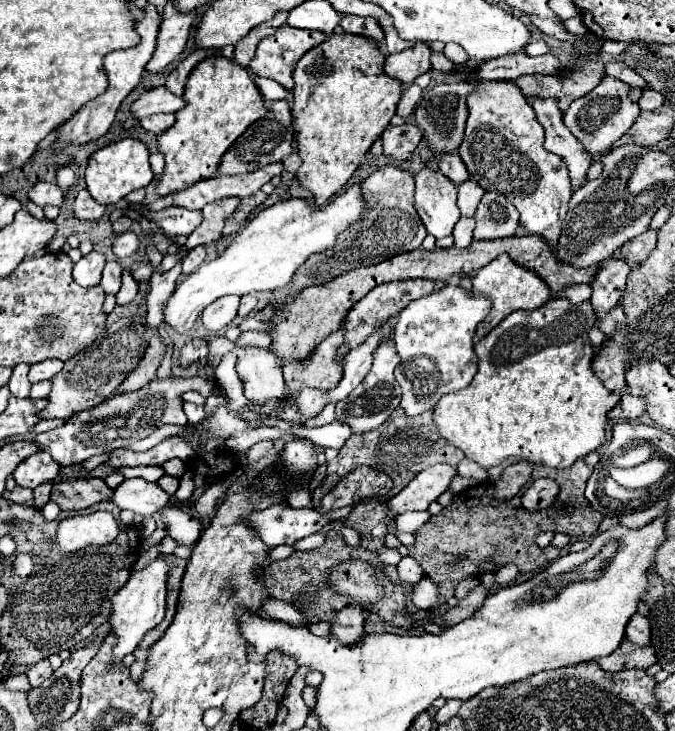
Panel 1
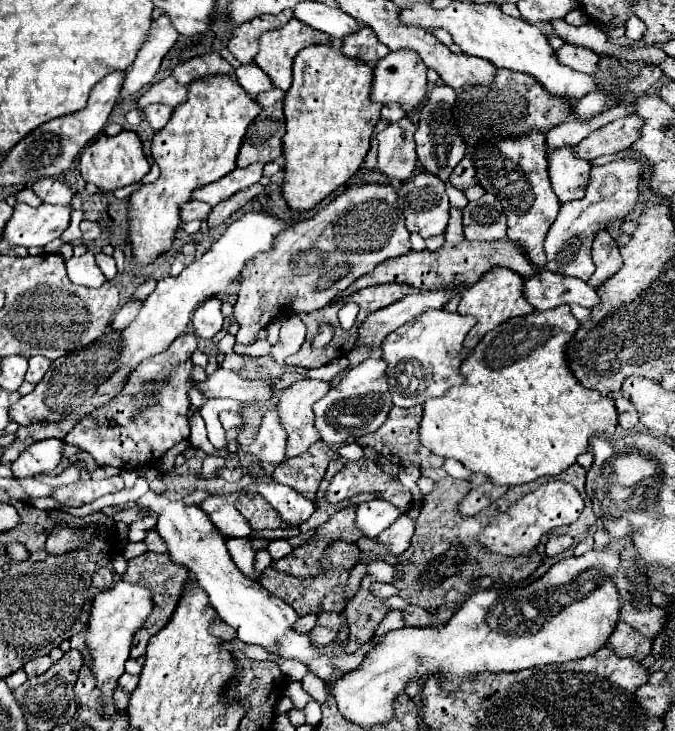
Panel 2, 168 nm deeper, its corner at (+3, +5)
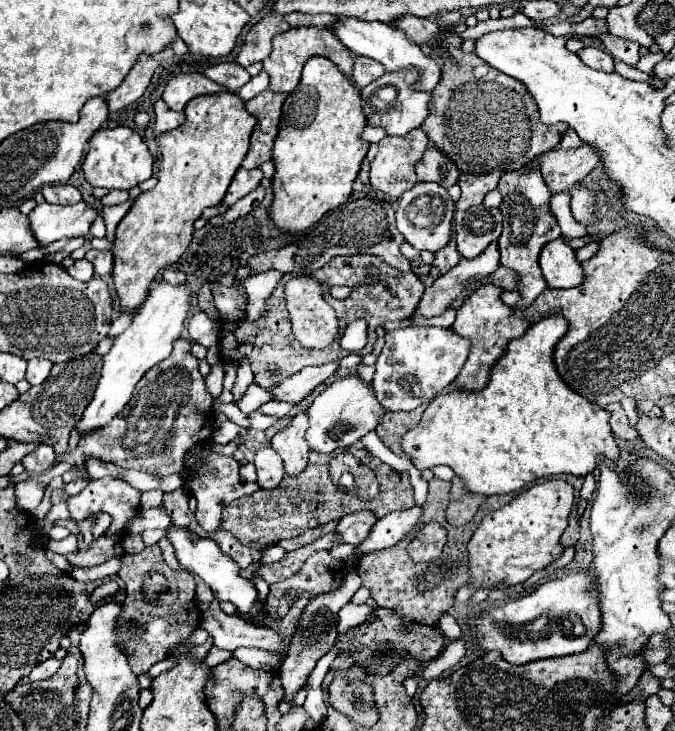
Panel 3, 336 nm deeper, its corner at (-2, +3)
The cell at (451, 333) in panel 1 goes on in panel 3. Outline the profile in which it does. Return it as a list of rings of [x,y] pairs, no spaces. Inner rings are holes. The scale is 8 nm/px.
[[[407,326],[385,334],[385,346],[375,362],[373,390],[379,404],[385,410],[415,410],[421,404],[429,404],[439,392],[449,386],[461,372],[469,354],[469,342],[457,338],[445,328],[421,328]]]

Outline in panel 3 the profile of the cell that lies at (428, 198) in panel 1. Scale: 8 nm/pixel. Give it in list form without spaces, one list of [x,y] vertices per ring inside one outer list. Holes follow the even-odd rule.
[[[417,182],[411,190],[407,190],[401,196],[399,208],[397,208],[397,230],[405,236],[405,240],[419,252],[429,250],[437,252],[441,250],[449,238],[451,238],[451,220],[453,220],[455,204],[447,190],[443,186],[437,186],[433,182]]]

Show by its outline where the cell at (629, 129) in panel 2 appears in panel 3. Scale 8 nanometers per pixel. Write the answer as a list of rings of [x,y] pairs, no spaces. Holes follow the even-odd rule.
[[[581,146],[575,150],[557,148],[551,152],[545,152],[533,162],[529,162],[523,170],[533,170],[535,166],[539,166],[549,192],[557,194],[579,184],[599,164],[601,162],[597,162],[597,156],[593,154],[593,150],[589,150],[587,146]]]

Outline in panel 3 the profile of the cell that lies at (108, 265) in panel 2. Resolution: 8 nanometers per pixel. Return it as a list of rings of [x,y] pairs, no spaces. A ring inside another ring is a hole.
[[[87,250],[85,254],[85,260],[89,260],[95,268],[95,274],[97,276],[105,276],[105,274],[111,274],[111,268],[113,268],[113,254],[109,250]]]

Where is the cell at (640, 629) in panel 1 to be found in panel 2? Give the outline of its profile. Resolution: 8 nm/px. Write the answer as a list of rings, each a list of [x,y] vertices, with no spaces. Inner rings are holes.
[[[618,622],[616,630],[610,636],[610,646],[612,650],[622,656],[622,658],[636,658],[642,660],[650,654],[652,650],[652,640],[648,640],[646,636],[642,636],[634,626],[626,624],[626,622]]]

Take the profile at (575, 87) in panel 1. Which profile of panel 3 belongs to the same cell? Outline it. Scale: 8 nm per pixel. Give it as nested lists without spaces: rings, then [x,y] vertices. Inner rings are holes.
[[[445,32],[441,36],[441,46],[445,48],[449,60],[441,64],[441,80],[431,92],[429,116],[421,124],[421,130],[425,130],[433,146],[441,150],[445,156],[449,156],[451,162],[455,162],[455,166],[459,168],[459,172],[465,172],[465,174],[491,174],[491,172],[521,170],[535,156],[557,148],[557,144],[561,142],[567,130],[555,130],[555,126],[553,128],[545,126],[539,120],[537,104],[533,102],[533,98],[529,98],[529,92],[521,86],[521,82],[493,70],[477,54],[463,52],[461,42],[463,40],[451,32]]]

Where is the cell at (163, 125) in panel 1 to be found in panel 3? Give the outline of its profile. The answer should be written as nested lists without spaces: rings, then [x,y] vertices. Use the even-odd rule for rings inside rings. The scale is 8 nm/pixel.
[[[163,100],[155,102],[155,132],[169,132],[177,126],[181,126],[185,122],[185,114],[183,112],[175,112],[171,110]]]

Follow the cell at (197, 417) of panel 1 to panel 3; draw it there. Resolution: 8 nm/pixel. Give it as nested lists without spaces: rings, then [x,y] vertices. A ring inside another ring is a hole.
[[[267,402],[265,406],[261,406],[259,408],[259,412],[263,412],[263,414],[271,414],[271,416],[277,416],[277,418],[283,418],[283,416],[287,416],[289,412],[291,412],[291,408],[293,408],[295,404],[291,404],[291,402]]]

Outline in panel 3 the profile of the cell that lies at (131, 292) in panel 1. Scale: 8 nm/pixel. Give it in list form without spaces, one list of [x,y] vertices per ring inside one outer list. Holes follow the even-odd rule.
[[[127,200],[127,202],[123,202],[123,204],[105,206],[105,208],[101,210],[101,214],[103,214],[103,218],[105,218],[105,224],[107,224],[107,240],[111,240],[111,242],[115,240],[115,228],[117,228],[117,224],[121,222],[121,218],[129,212],[131,204],[133,204],[133,200]]]

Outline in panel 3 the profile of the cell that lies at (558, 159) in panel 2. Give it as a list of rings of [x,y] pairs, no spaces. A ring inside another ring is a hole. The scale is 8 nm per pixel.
[[[573,186],[569,190],[571,194],[571,212],[577,222],[583,226],[589,226],[595,220],[595,194],[583,186]]]

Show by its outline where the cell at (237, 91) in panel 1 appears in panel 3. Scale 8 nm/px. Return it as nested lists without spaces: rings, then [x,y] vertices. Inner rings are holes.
[[[233,92],[211,94],[211,96],[201,96],[201,98],[193,100],[187,104],[185,116],[187,116],[187,122],[183,122],[179,128],[157,136],[159,182],[155,188],[141,192],[137,196],[131,210],[117,226],[117,234],[115,234],[111,252],[113,252],[113,282],[115,282],[115,292],[119,298],[121,312],[133,314],[145,302],[149,284],[153,282],[153,278],[161,270],[177,264],[179,258],[183,256],[183,252],[187,250],[187,246],[193,238],[193,222],[201,216],[203,208],[221,204],[235,172],[241,168],[241,162],[249,148],[249,136],[257,122],[245,110],[245,102]]]

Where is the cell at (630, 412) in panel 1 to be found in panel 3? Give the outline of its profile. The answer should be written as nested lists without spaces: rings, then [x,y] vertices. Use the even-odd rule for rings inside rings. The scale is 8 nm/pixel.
[[[609,404],[607,406],[607,412],[611,414],[609,424],[611,424],[611,430],[613,430],[613,434],[617,438],[621,438],[621,440],[635,440],[639,436],[637,430],[633,426],[629,426],[627,416],[625,416],[621,404]]]

